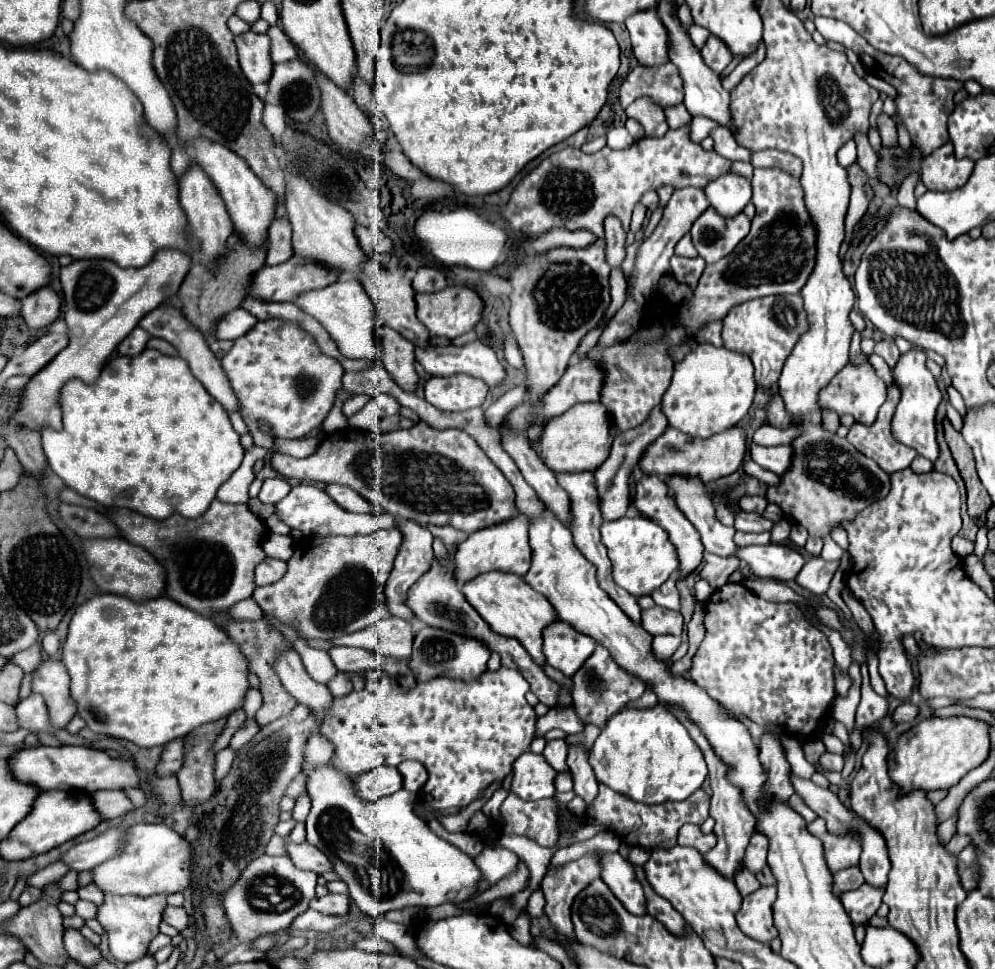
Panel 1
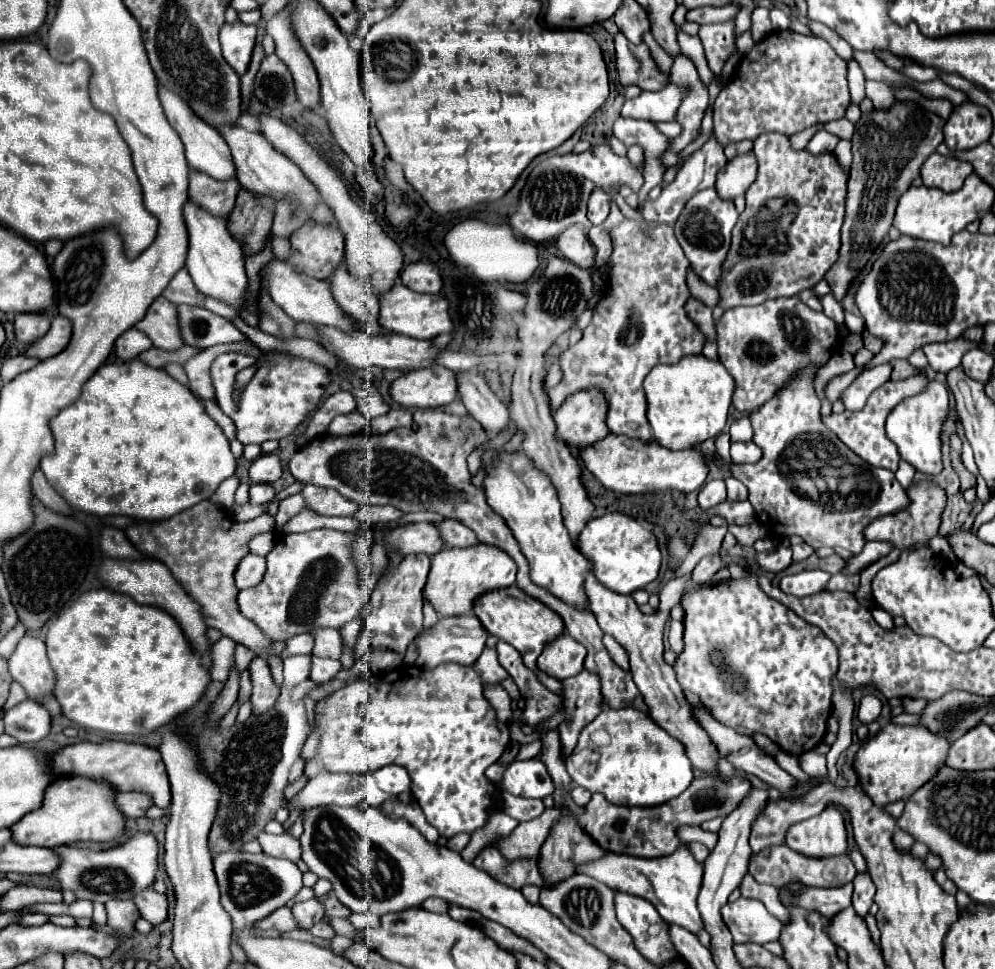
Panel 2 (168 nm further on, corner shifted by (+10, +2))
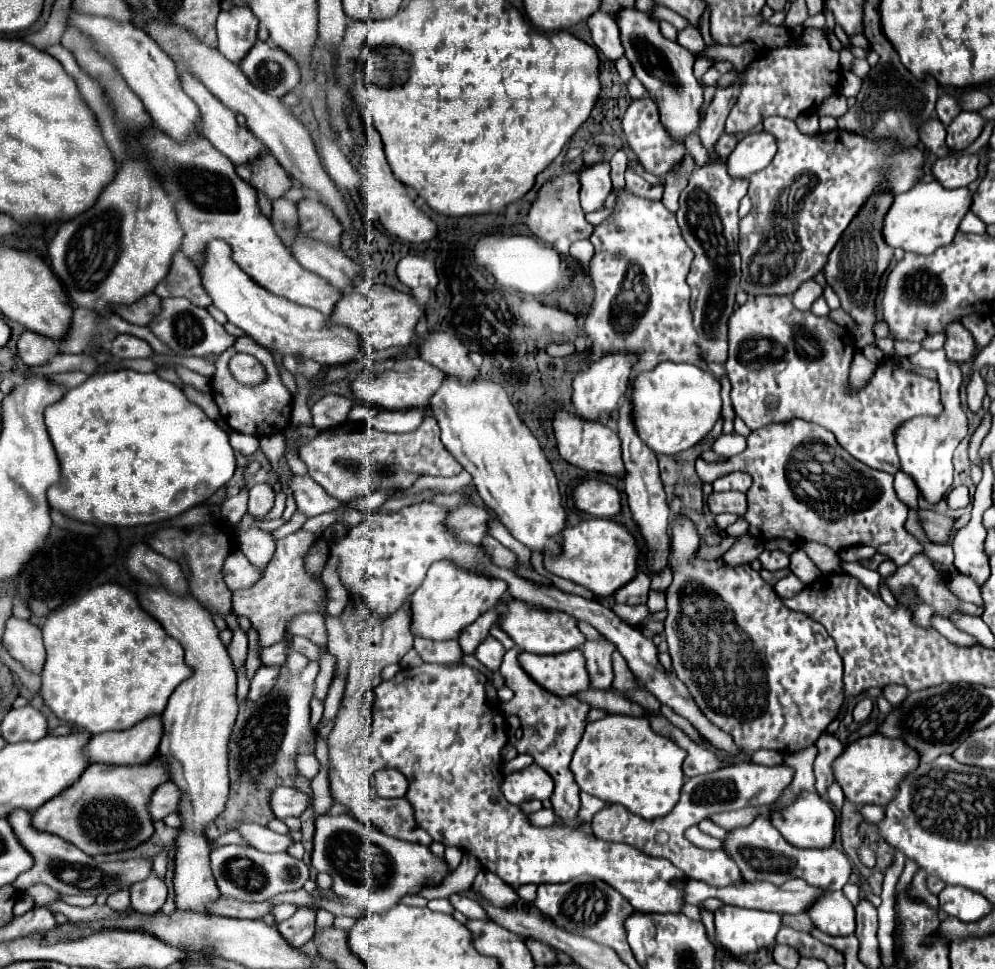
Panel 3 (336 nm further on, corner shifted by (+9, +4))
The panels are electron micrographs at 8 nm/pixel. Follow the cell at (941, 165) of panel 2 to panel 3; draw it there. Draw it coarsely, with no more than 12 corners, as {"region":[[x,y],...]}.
{"region":[[978,155],[942,157],[934,179],[946,189],[978,177]]}

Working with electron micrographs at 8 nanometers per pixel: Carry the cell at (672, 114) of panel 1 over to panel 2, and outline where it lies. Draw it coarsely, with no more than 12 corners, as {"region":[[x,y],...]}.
{"region":[[685,85],[641,91],[621,115],[657,123],[675,121]]}

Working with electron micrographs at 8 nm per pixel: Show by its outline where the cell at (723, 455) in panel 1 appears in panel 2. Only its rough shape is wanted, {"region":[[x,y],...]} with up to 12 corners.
{"region":[[609,433],[579,457],[607,489],[691,493],[707,477],[693,449]]}

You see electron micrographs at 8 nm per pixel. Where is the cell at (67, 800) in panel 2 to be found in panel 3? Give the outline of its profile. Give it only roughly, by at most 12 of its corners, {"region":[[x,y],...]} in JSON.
{"region":[[88,765],[32,815],[86,855],[154,833],[150,767]]}

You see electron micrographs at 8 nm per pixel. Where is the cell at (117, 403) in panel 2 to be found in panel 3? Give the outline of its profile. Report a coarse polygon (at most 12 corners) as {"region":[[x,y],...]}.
{"region":[[156,373],[90,375],[44,417],[48,503],[132,527],[204,503],[228,433]]}

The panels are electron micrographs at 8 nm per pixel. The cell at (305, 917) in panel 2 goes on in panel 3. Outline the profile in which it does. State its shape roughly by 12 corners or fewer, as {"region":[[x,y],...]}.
{"region":[[316,909],[298,911],[278,923],[292,947],[314,937]]}

